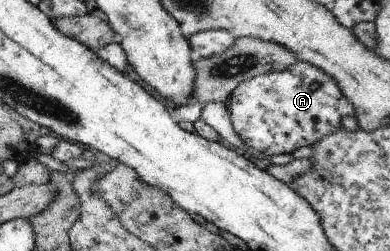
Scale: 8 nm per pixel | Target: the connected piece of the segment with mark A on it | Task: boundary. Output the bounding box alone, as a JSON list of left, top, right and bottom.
[227,62,355,156]

